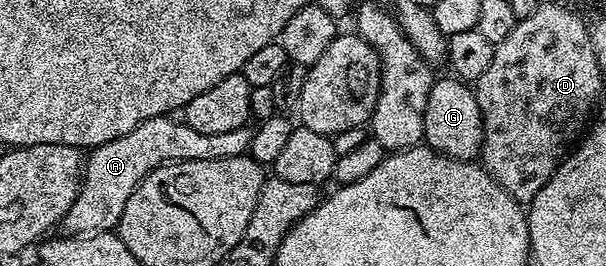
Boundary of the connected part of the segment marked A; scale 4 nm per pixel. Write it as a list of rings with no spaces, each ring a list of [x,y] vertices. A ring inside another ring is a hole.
[[[163,116],[152,120],[144,120],[144,124],[132,128],[132,132],[128,132],[124,136],[116,136],[116,140],[108,140],[108,144],[100,144],[89,151],[90,156],[88,154],[84,162],[79,194],[75,198],[75,203],[72,204],[67,214],[60,221],[61,229],[66,229],[63,231],[67,235],[100,234],[113,231],[124,212],[124,204],[128,204],[128,196],[132,196],[132,192],[136,192],[138,185],[156,168],[169,166],[171,162],[216,160],[228,156],[240,156],[249,151],[250,135],[252,133],[249,125],[236,128],[232,132],[205,134],[204,132],[196,132],[196,128],[189,126],[186,121],[178,119],[177,122],[176,119],[177,117],[174,116]]]

